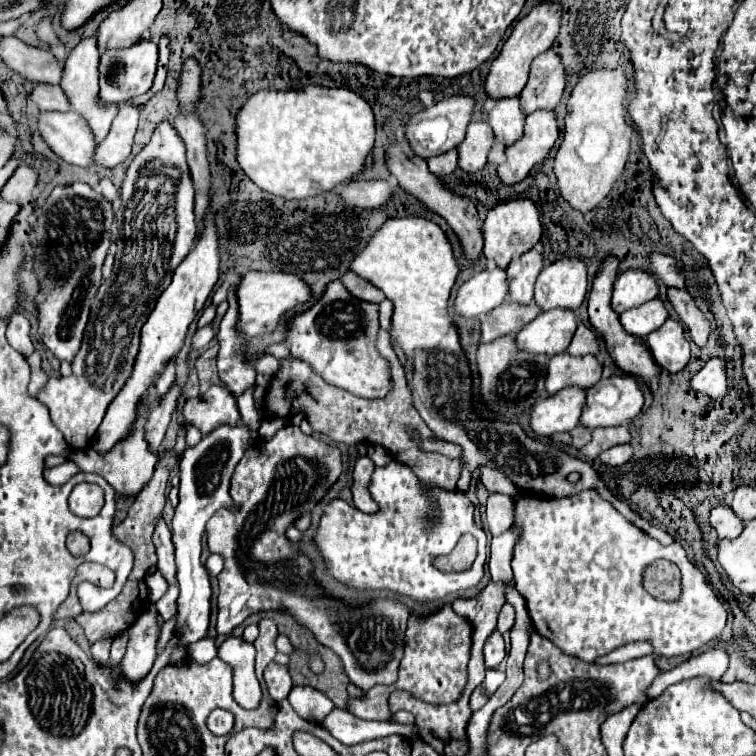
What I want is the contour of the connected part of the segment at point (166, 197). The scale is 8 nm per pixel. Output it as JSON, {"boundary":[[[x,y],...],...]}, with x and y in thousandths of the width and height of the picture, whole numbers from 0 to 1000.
{"boundary":[[[216,159],[210,169],[205,169],[200,185],[192,190],[192,196],[176,209],[176,214],[168,222],[163,246],[160,246],[160,275],[152,283],[152,323],[155,323],[155,339],[152,339],[152,354],[144,370],[131,381],[123,405],[120,418],[112,434],[110,455],[97,476],[97,495],[94,497],[67,497],[62,505],[62,513],[52,521],[52,529],[65,540],[70,561],[83,569],[89,587],[97,590],[112,590],[126,577],[142,537],[149,532],[149,526],[157,521],[157,516],[171,503],[179,471],[184,466],[184,444],[187,431],[192,429],[194,418],[202,413],[208,394],[213,386],[226,376],[226,365],[231,354],[239,349],[239,344],[250,336],[261,302],[258,302],[258,283],[255,283],[255,262],[258,249],[253,241],[253,228],[245,209],[245,190],[226,161]]]}

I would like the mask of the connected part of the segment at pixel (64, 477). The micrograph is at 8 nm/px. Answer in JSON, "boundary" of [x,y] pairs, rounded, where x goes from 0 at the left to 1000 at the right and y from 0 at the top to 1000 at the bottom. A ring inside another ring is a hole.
{"boundary":[[[94,608],[81,614],[81,616],[73,616],[73,619],[62,619],[60,622],[60,635],[67,638],[67,640],[86,640],[94,630],[99,630],[104,622],[102,614],[97,614]]]}

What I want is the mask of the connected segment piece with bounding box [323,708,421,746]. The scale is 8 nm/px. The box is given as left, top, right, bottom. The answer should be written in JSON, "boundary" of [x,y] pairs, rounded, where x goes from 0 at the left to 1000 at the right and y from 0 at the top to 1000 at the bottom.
{"boundary":[[[443,937],[430,952],[427,960],[456,985],[471,985],[485,979],[509,976],[517,971],[530,971],[541,979],[554,979],[554,960],[549,958],[525,958],[525,955],[499,955],[499,952],[478,952],[459,939]]]}

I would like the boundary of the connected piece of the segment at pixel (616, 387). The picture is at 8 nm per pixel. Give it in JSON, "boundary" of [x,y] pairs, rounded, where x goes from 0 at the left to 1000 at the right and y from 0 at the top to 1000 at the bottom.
{"boundary":[[[806,497],[776,516],[769,561],[776,566],[832,561],[851,540],[851,516],[840,497]]]}

